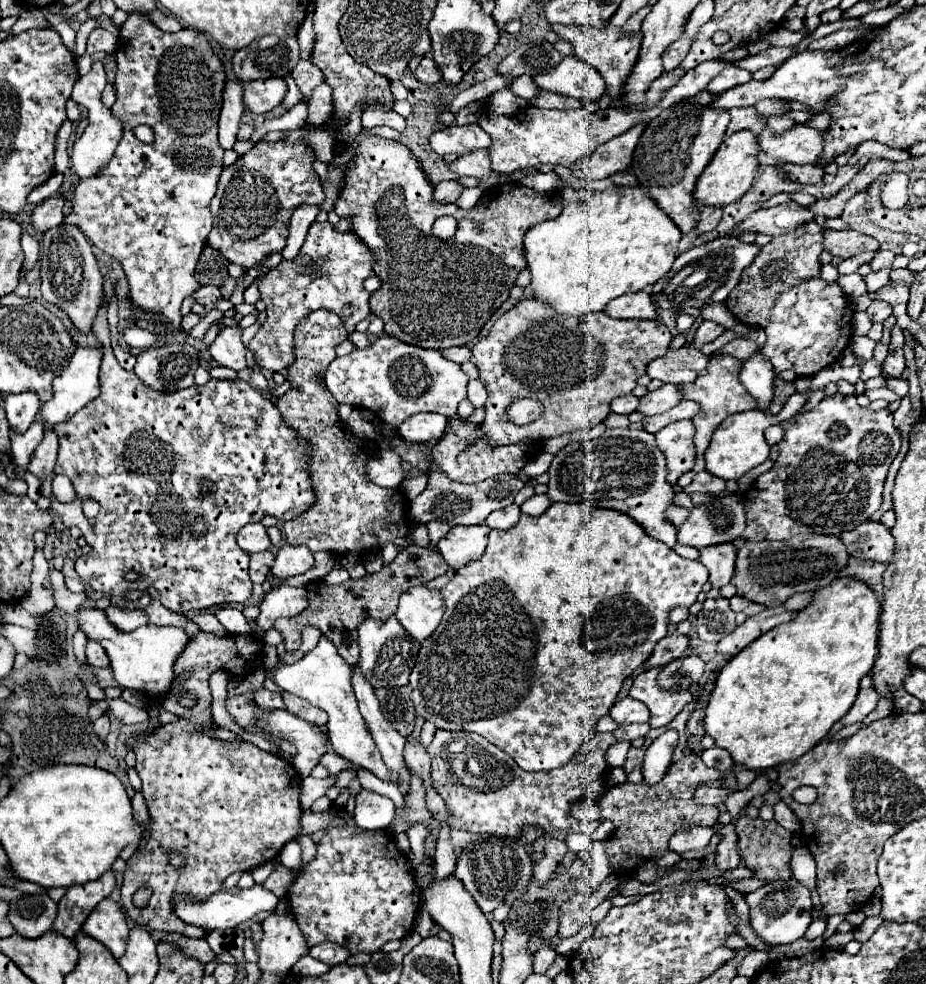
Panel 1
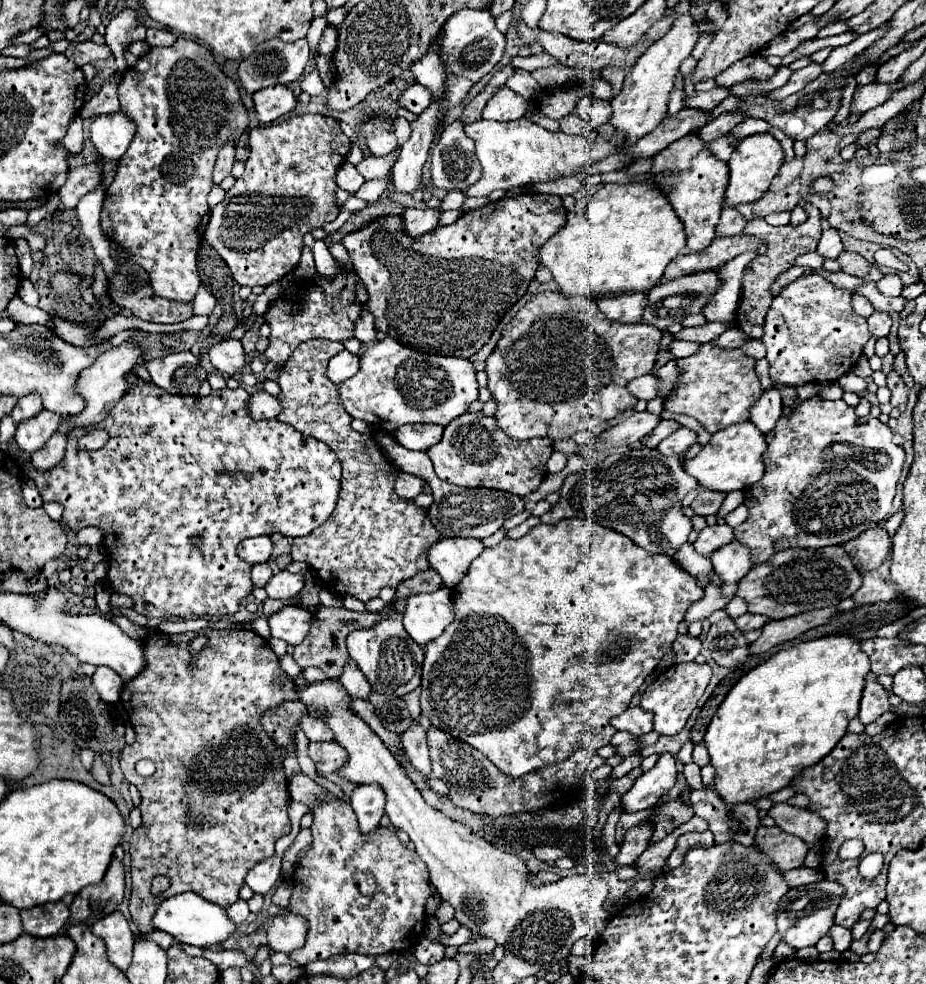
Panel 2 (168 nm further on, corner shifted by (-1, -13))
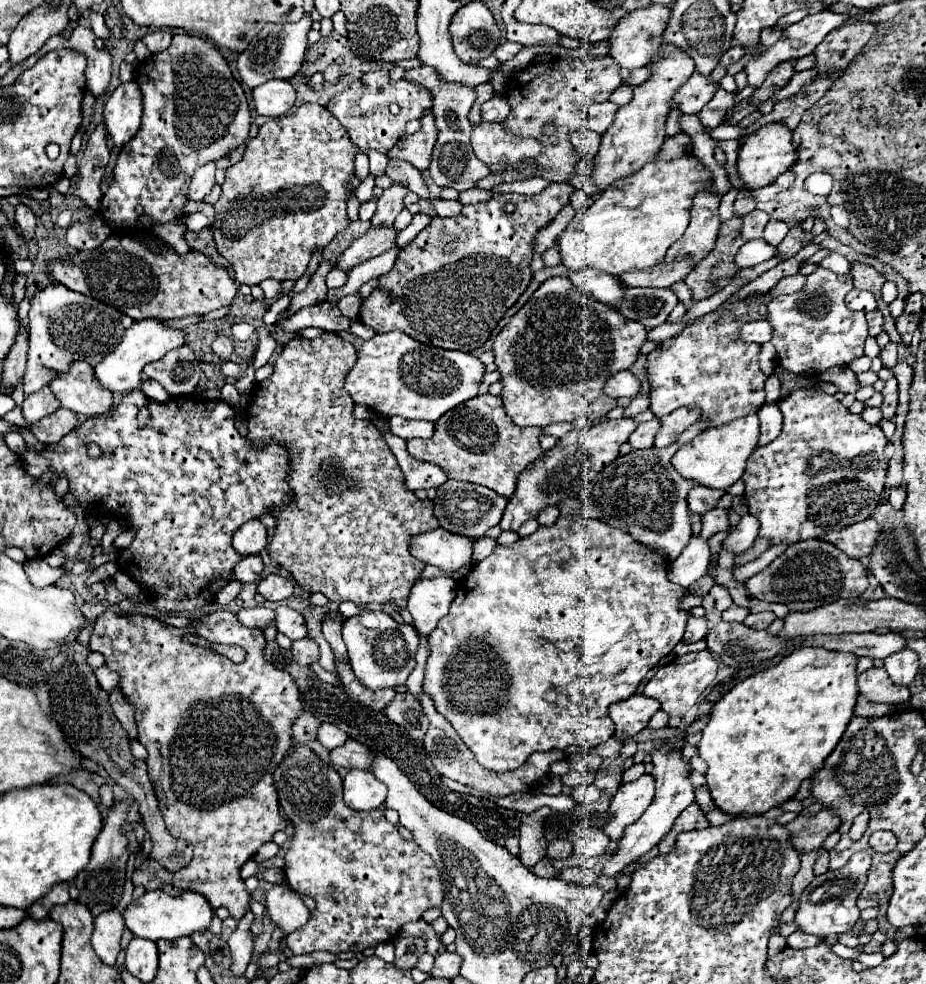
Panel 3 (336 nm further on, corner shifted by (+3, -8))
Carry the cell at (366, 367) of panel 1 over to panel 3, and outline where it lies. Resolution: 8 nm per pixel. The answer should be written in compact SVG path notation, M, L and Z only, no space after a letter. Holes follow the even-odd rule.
M394 331L394 333L378 333L372 339L364 341L364 345L358 351L358 361L348 373L344 387L356 405L364 405L382 417L400 415L404 419L424 419L434 423L446 411L476 397L482 375L484 375L484 365L472 353L446 351L440 347L422 345L420 341L408 337L406 333Z

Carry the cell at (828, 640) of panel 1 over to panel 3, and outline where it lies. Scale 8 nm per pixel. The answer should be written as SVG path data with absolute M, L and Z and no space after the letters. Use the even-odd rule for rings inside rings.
M802 647L784 657L776 667L768 667L744 679L714 705L710 719L702 729L698 755L708 765L706 781L718 809L730 815L758 815L794 797L798 785L822 767L854 715L858 697L856 665L856 655L844 655L822 647Z

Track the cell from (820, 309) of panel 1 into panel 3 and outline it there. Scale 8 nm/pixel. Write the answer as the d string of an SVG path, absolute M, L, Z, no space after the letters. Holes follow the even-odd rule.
M820 267L816 273L808 275L802 291L770 301L766 317L774 329L770 343L776 347L778 365L782 369L796 375L818 375L832 367L850 365L850 361L864 355L868 325L864 313L846 307L844 297L850 289L852 275L836 275Z

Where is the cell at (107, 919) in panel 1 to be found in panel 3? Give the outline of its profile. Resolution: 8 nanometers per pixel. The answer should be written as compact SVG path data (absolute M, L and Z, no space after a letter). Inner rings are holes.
M104 911L94 919L92 947L96 955L106 963L114 965L120 953L120 937L124 931L124 919L118 911Z

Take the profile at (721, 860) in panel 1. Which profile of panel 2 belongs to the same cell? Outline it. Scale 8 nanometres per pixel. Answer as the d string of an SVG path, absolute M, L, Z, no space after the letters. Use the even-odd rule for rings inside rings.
M700 788L690 794L694 814L708 822L708 830L714 834L716 844L740 842L744 846L754 844L756 828L760 826L758 810L754 804L728 806L716 796L712 788Z

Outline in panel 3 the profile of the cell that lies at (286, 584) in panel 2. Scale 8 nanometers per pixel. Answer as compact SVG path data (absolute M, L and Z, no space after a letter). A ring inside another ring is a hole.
M276 573L268 575L266 579L262 579L258 583L258 593L264 595L264 599L268 599L268 601L282 601L282 599L290 597L292 591L294 591L292 579L284 577L284 575L276 575Z

